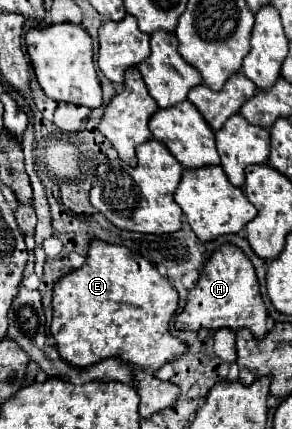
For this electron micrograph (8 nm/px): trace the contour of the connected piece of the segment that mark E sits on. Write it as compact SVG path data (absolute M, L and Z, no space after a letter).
M94 240L90 244L86 264L62 276L54 284L54 300L52 300L54 318L50 332L56 340L60 356L76 368L86 368L104 358L120 356L130 364L158 370L164 364L172 362L176 356L188 352L188 346L180 338L176 338L168 328L170 318L176 312L176 304L178 304L176 288L168 282L168 278L160 276L154 264L150 264L146 258L124 246L114 246L102 240Z

